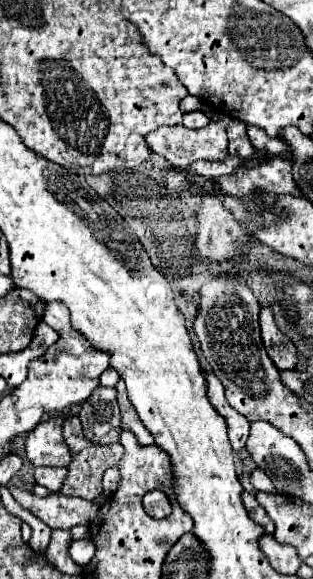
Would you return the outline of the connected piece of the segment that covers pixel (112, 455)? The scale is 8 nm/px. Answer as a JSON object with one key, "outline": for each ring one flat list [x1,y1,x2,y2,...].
{"outline":[[69,416,63,422,63,438,71,450,71,462,67,466,69,474,61,486,61,494,69,494,69,496,79,496,85,500,95,500,101,492,103,492,103,484,101,484,101,476,107,468,117,466,121,454,123,454,123,446,121,444,113,444,113,446,93,446,81,430,81,422,77,416]]}

